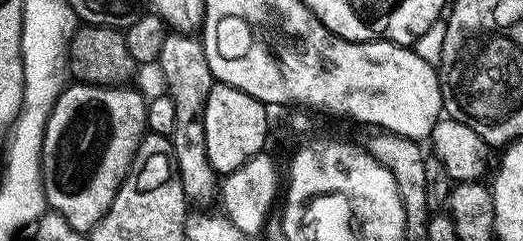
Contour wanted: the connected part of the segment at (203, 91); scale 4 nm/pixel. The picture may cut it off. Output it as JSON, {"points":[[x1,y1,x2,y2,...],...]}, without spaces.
{"points":[[169,33,162,45,158,68,164,74,166,94,173,99,175,110,174,131,170,136,172,152,182,177,182,189,189,204,208,203,218,195,218,173,210,165,206,153,206,101,214,85,210,61,206,61,204,44,191,34]]}

